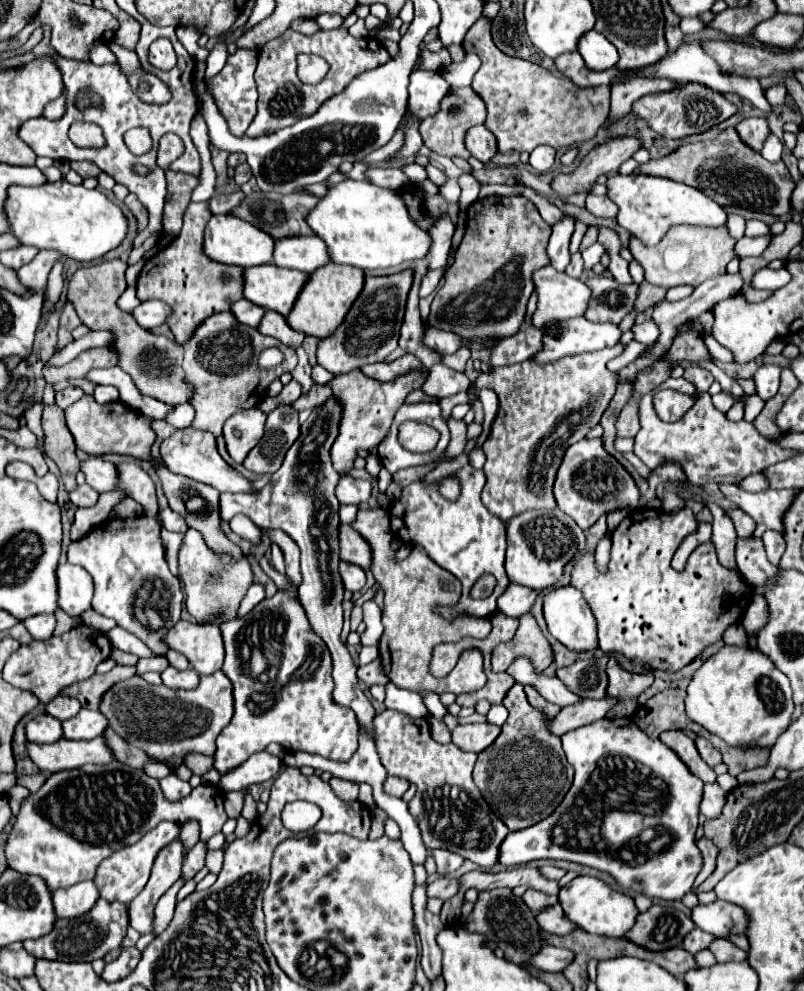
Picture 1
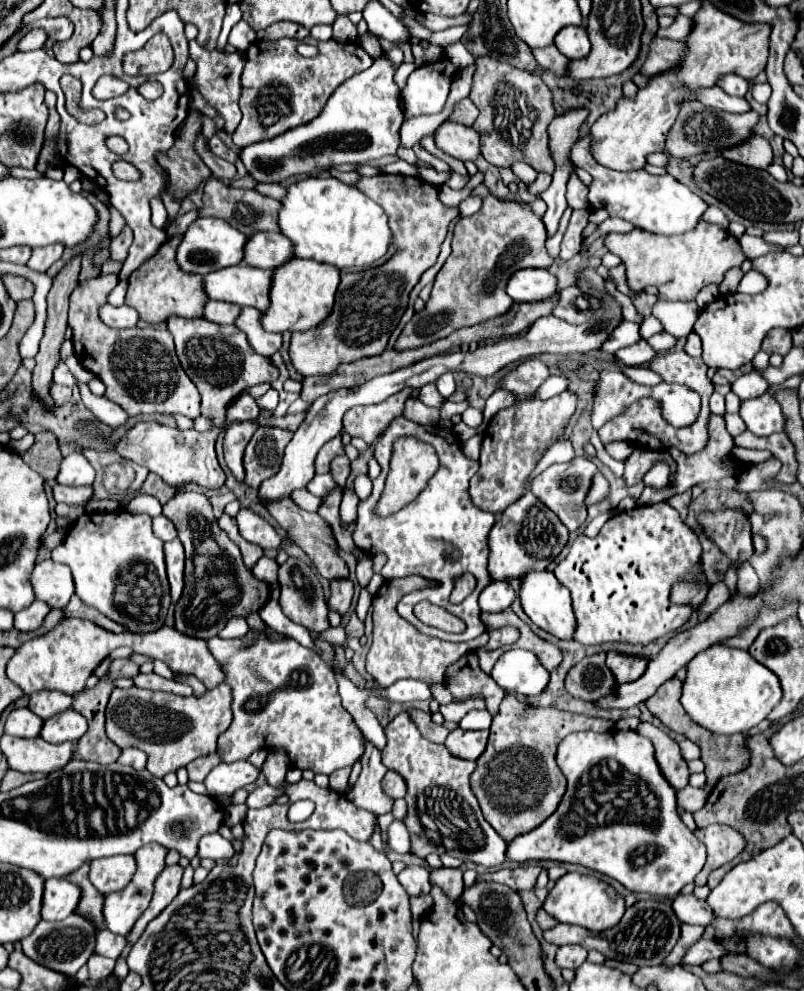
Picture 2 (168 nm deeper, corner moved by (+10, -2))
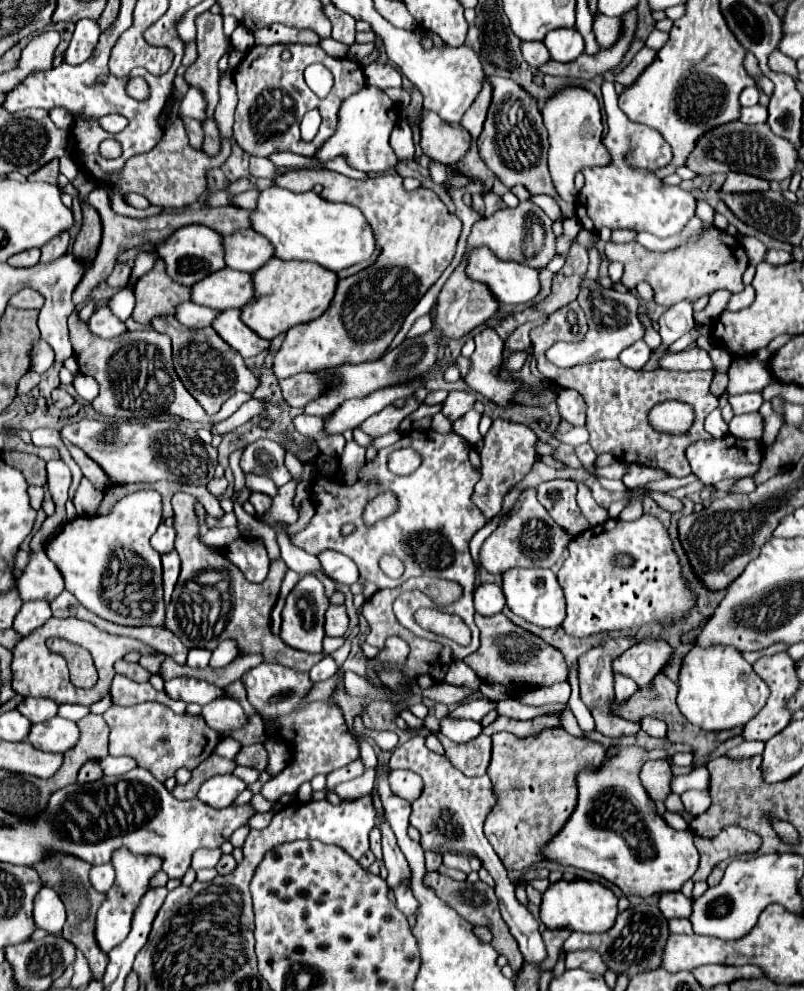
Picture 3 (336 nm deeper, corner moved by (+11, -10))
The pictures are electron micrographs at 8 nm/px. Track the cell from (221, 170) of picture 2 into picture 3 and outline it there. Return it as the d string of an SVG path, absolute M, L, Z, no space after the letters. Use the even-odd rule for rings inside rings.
M183 116L181 120L185 124L185 132L189 136L191 146L197 148L197 150L201 150L201 144L203 144L203 128L201 128L201 122L195 120L195 118L187 118L187 116Z

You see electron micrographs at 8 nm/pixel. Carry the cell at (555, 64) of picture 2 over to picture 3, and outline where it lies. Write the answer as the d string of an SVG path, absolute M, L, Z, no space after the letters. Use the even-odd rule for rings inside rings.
M537 40L521 42L521 54L527 60L527 64L533 66L533 68L541 68L545 62L551 60L549 50L545 48L545 44L543 42L537 42Z

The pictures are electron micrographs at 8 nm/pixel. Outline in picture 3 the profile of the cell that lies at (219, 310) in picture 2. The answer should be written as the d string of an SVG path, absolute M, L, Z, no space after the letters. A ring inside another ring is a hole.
M185 302L181 306L175 308L175 318L187 326L187 328L205 328L211 326L211 320L217 316L217 310L205 308L205 306L197 306L193 302Z

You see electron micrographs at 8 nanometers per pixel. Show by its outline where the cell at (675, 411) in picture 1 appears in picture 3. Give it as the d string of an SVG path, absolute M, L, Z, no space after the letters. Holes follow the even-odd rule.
M571 302L557 312L553 312L545 324L533 328L531 342L535 344L535 358L539 372L549 378L559 388L573 388L577 390L585 404L587 404L587 430L591 434L591 446L595 454L609 452L621 462L637 462L645 464L655 470L663 470L667 476L673 478L685 478L691 474L689 462L685 458L685 448L693 440L709 438L709 434L703 430L703 422L709 412L717 408L717 396L709 392L709 384L713 378L713 372L679 372L679 370L667 370L657 368L653 372L647 370L631 370L625 368L618 359L597 360L573 368L557 368L545 358L545 352L555 342L575 342L579 340L579 326L585 326L585 320L579 316L579 304ZM665 400L677 400L685 402L695 410L695 420L691 428L685 434L667 434L655 430L647 416L649 410Z

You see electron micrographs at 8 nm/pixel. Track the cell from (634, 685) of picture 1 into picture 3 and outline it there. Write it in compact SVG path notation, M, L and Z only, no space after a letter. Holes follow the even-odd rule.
M647 638L641 644L631 646L625 656L619 656L613 662L613 670L633 678L637 686L647 686L653 676L663 670L671 652L671 646L663 638Z

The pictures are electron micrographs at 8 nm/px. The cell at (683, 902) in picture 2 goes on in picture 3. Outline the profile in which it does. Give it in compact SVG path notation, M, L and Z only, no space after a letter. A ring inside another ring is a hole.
M663 892L659 894L659 910L665 918L689 918L691 914L691 898L681 892Z

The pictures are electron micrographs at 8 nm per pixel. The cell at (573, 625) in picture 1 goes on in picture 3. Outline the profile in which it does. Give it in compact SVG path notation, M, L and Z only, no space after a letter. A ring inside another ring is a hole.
M509 568L509 572L503 572L501 582L507 606L513 614L525 618L527 622L533 622L543 628L559 628L565 620L565 598L563 590L557 582L555 572L549 568Z

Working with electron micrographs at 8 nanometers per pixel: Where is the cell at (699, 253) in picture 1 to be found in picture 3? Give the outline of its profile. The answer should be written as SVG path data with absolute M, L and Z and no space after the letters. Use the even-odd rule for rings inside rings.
M717 228L709 230L699 242L681 246L671 252L651 252L637 242L631 244L607 242L605 256L609 262L621 262L625 266L621 284L627 290L633 290L639 282L647 282L653 288L653 300L665 308L685 298L695 302L703 294L711 294L715 290L741 292L743 290L741 276L749 264L741 242L735 236L729 236L727 232Z

